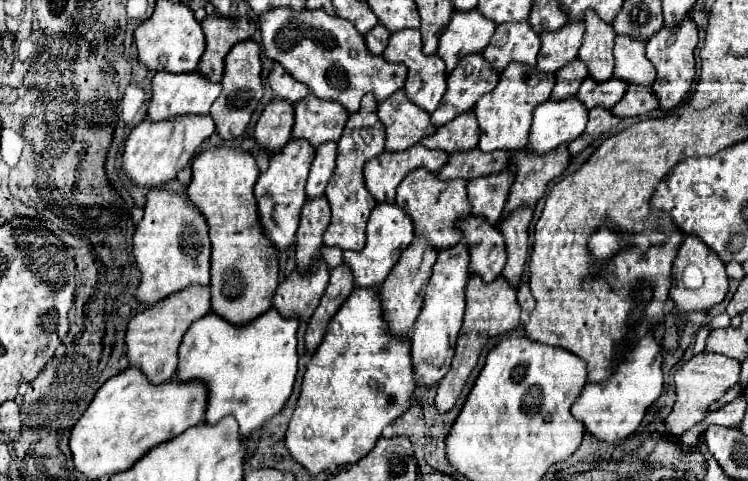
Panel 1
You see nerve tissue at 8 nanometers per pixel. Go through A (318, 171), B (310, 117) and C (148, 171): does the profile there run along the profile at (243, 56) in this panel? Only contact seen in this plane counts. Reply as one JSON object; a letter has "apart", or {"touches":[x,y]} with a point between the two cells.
{"A":"apart","B":"apart","C":{"touches":[213,121]}}

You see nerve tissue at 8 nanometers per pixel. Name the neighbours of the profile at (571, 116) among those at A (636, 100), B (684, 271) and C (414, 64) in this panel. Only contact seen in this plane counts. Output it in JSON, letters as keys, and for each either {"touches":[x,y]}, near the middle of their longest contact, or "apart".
{"A":"apart","B":"apart","C":"apart"}

